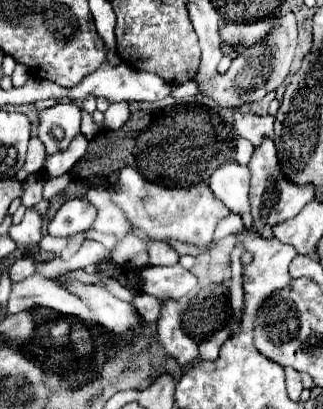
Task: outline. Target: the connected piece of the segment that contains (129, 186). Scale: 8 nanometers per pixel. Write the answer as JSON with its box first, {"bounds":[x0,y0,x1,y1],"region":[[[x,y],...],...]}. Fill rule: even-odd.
{"bounds":[112,167,232,247],"region":[[[122,167],[118,175],[118,183],[112,189],[112,203],[126,215],[126,219],[142,229],[148,237],[156,241],[180,241],[194,247],[206,247],[212,243],[216,225],[232,215],[232,211],[214,197],[206,183],[196,183],[190,187],[164,185],[156,181],[144,179],[136,169]]]}

